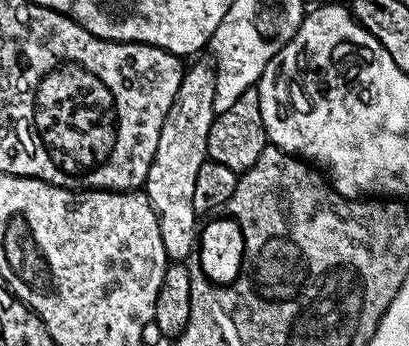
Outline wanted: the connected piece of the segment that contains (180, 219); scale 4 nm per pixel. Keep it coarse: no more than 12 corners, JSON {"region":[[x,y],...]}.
{"region":[[187,65],[143,191],[169,261],[198,235],[216,69]]}

